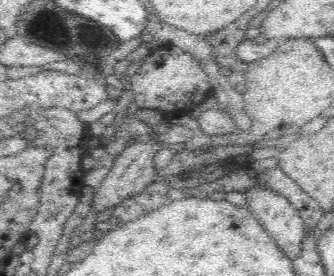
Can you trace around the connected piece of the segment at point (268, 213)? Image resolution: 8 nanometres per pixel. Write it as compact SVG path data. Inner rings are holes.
M253 186L245 194L251 213L259 217L259 223L273 235L285 255L295 257L301 253L305 227L297 208L279 192L269 188Z

